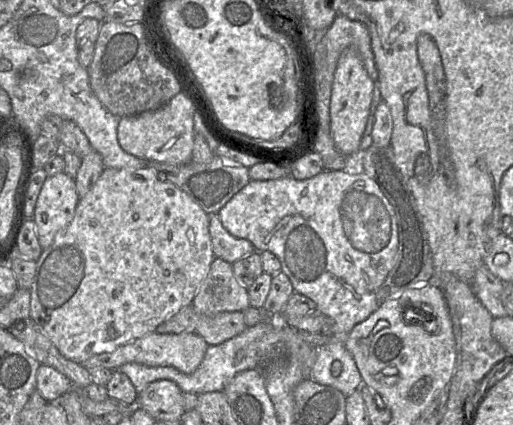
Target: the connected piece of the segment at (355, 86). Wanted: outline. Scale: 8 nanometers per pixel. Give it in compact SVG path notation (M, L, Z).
M345 49L337 63L330 98L330 131L336 148L346 156L359 150L368 120L373 92L373 81L354 49Z

